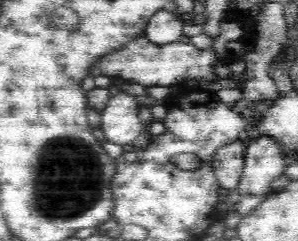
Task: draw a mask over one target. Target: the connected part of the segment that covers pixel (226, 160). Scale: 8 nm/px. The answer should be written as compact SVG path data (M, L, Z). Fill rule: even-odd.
M239 139L230 144L222 145L215 153L213 172L219 186L224 190L237 188L245 168L246 141Z

